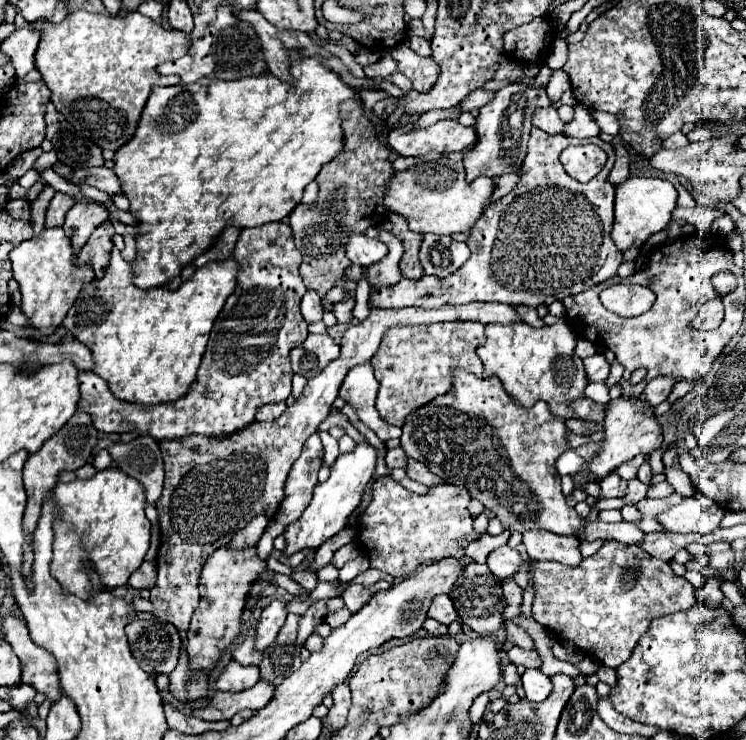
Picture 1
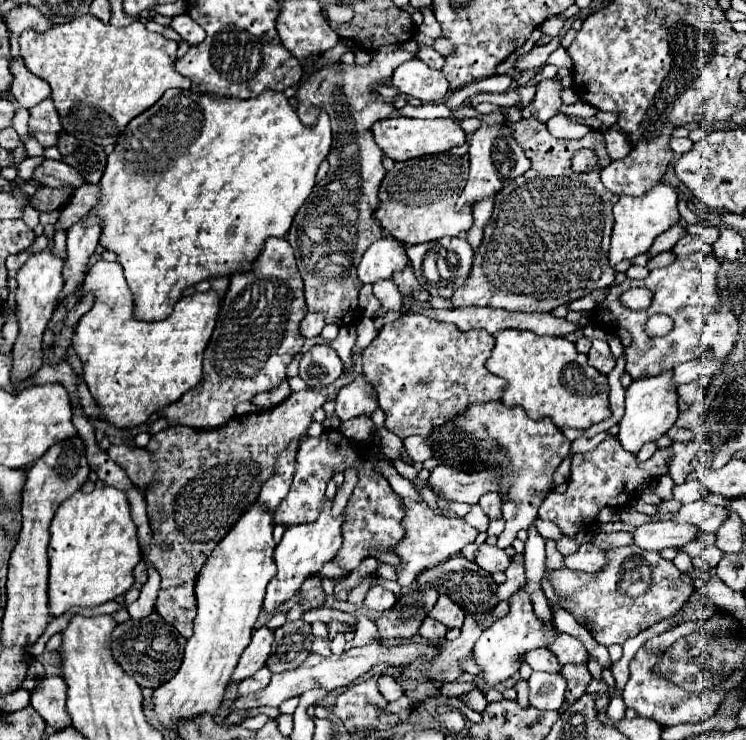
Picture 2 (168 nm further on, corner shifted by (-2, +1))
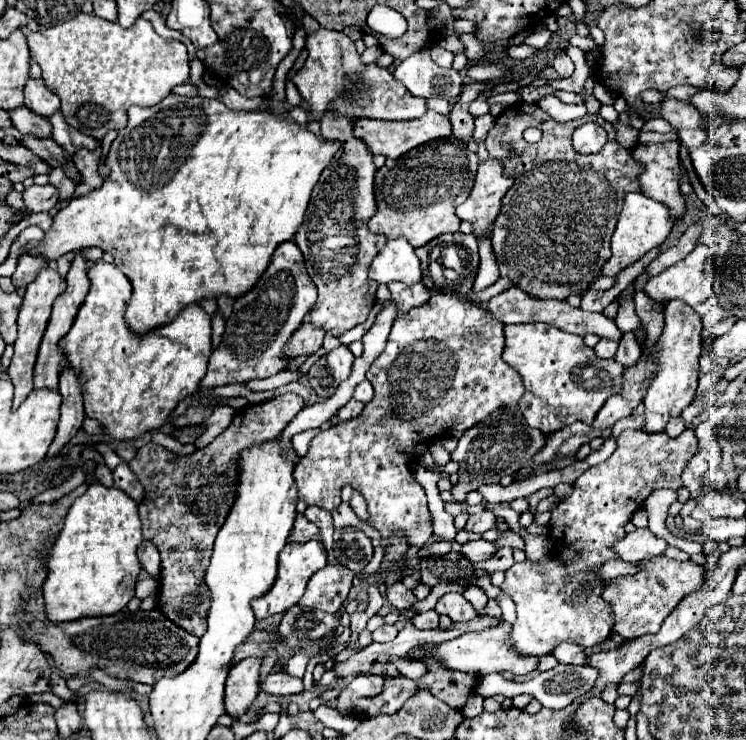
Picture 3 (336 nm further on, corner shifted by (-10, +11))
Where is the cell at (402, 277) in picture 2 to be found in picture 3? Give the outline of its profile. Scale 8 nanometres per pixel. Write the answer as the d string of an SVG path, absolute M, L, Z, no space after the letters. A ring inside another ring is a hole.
M391 282L387 286L389 286L389 292L391 292L391 300L397 306L397 316L405 316L411 308L417 308L419 304L423 304L431 296L429 290L423 284L407 286L403 282Z

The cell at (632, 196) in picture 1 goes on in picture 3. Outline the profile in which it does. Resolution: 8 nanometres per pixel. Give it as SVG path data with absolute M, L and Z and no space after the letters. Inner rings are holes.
M641 192L627 194L621 216L617 220L617 230L613 234L613 240L611 240L613 254L607 260L607 264L603 266L603 276L617 276L623 268L637 262L643 254L647 254L649 250L653 250L657 246L661 246L665 242L665 238L669 236L671 228L673 228L673 220L669 216L667 206L663 206L657 200L651 200L651 198L643 196Z

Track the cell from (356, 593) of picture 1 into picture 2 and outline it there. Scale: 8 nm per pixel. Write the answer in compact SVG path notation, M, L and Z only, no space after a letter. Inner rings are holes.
M375 584L367 590L365 594L365 600L363 600L363 606L369 608L369 610L377 610L377 612L385 612L389 610L393 604L397 602L397 596L389 590L385 590L383 586Z

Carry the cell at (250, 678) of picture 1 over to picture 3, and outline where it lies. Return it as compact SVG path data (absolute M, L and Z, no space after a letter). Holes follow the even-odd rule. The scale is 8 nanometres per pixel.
M271 672L261 684L261 690L273 696L293 696L293 694L303 692L303 680L293 678L285 672Z

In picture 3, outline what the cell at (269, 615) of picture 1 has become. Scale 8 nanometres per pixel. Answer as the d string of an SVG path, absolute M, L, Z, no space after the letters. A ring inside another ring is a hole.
M247 658L231 668L225 684L225 708L231 718L243 716L259 692L261 660Z

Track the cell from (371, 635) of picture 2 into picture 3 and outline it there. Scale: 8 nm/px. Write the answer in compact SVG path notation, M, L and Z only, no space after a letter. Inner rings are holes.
M385 624L385 626L381 626L379 630L373 632L373 640L375 640L375 642L391 642L391 640L395 640L397 634L399 634L399 630L397 630L395 626Z

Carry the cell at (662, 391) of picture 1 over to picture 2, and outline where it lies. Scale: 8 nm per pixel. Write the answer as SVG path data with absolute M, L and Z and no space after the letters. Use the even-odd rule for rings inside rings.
M703 358L703 360L691 360L685 364L679 364L673 370L673 386L679 388L683 384L693 382L699 376L711 376L711 374L715 374L715 370L719 370L723 366L723 362L725 362L725 358L721 358L721 360Z

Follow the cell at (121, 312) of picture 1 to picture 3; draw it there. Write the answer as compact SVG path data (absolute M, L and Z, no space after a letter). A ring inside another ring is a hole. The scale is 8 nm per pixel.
M95 262L87 270L87 276L91 280L89 294L79 308L69 334L59 342L59 348L63 346L63 354L67 356L71 368L79 372L85 416L95 418L111 440L135 440L149 430L161 428L169 414L177 408L179 400L185 400L199 390L199 382L207 372L211 356L211 320L205 310L195 304L185 308L169 326L155 328L147 336L135 336L123 318L125 304L131 298L131 282L127 276L115 264L107 262Z

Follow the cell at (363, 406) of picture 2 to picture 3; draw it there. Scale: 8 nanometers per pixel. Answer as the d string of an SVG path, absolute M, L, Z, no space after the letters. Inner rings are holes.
M351 398L343 408L339 408L339 412L337 412L337 418L339 420L331 420L329 424L341 424L341 422L347 422L347 420L351 420L351 418L355 418L355 416L359 416L361 414L361 410L363 410L363 402L359 402L359 400L355 400L355 398Z

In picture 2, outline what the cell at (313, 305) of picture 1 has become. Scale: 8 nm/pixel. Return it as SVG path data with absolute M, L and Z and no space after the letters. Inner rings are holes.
M307 310L305 318L303 318L303 322L301 322L301 334L303 334L305 338L313 338L313 336L321 334L323 326L325 326L323 314L319 314L319 312L315 312L315 310Z

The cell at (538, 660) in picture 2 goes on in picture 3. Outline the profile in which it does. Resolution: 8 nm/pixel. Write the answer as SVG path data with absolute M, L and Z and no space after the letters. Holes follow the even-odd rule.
M571 642L559 644L551 654L561 664L587 664L587 652L585 652L585 648L577 646L577 644L571 644Z

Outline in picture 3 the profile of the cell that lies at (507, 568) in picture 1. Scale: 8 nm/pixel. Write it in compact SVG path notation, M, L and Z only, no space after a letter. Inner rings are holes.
M477 540L477 542L467 542L461 546L461 556L465 556L471 562L481 562L481 560L489 560L495 554L495 544L493 542L485 542L485 540Z

